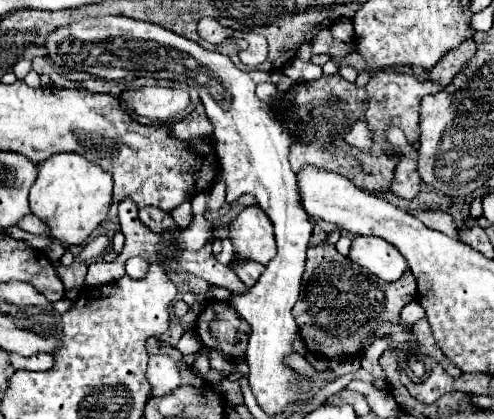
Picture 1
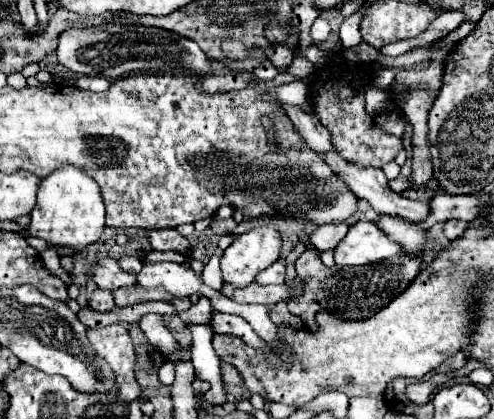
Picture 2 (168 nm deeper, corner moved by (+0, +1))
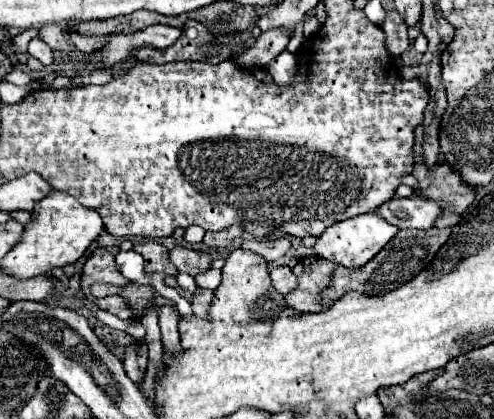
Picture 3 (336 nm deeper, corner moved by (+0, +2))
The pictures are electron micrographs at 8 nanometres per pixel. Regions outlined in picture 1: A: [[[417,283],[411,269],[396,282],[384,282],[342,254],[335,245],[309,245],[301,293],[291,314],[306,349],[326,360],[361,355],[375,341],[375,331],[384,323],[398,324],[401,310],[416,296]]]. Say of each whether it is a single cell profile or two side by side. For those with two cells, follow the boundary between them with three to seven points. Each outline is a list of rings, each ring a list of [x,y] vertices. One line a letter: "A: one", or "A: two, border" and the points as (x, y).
A: one

